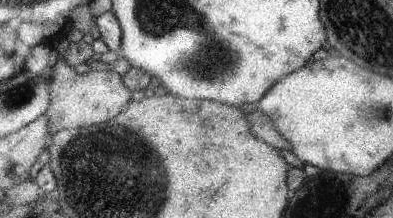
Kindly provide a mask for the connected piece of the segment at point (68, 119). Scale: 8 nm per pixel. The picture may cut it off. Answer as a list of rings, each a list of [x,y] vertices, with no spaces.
[[[58,59],[53,70],[52,86],[50,86],[50,108],[45,113],[50,116],[52,137],[62,130],[108,122],[111,118],[120,116],[126,110],[126,106],[130,104],[132,90],[124,84],[122,68],[120,67],[116,67],[112,71],[98,72],[98,70],[94,70],[84,74],[76,74],[72,67],[69,68],[68,64],[63,65]]]

